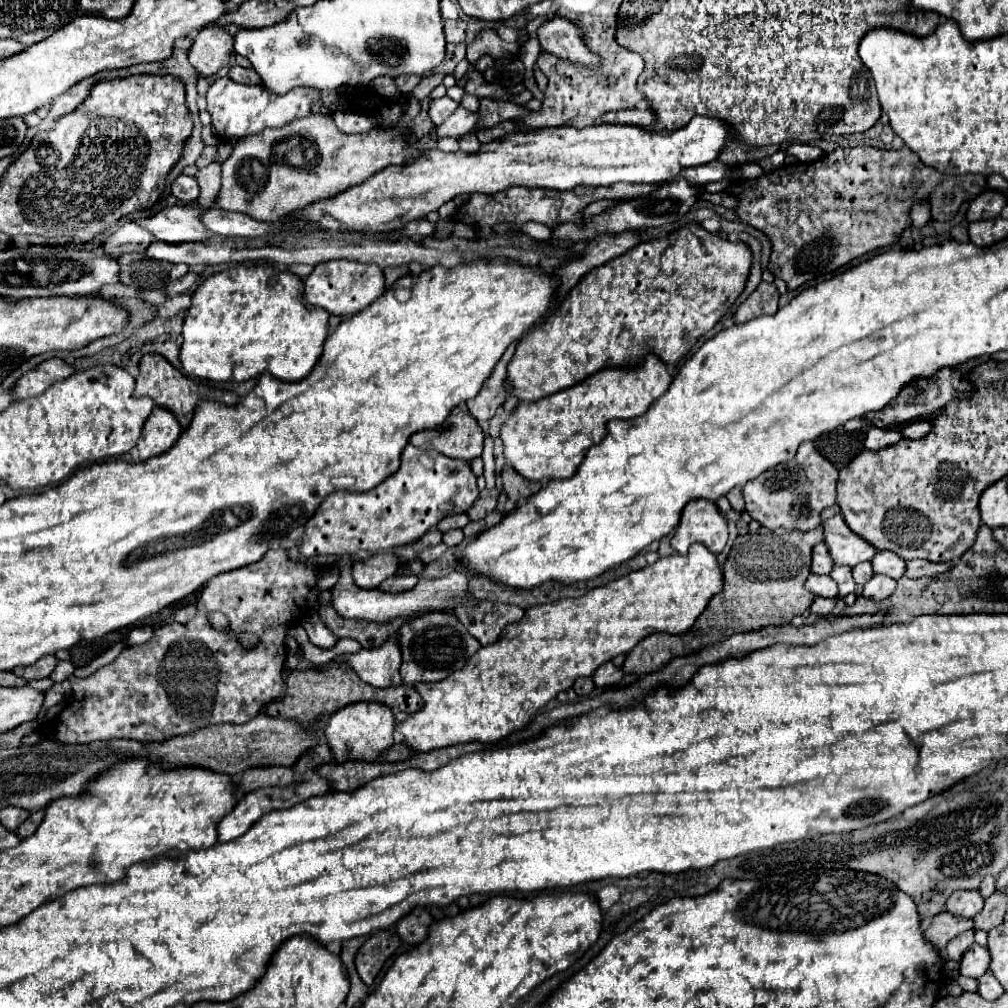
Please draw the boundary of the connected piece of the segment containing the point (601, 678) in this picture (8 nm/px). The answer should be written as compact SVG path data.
M611 661L599 665L599 669L593 673L593 683L597 687L609 687L615 685L623 679L623 671L619 667L615 667Z

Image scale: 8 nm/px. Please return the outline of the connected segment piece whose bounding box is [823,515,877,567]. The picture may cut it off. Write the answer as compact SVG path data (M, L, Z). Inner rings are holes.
M835 515L823 523L823 541L827 543L835 565L855 567L857 563L871 561L877 553L875 547L851 533L841 515Z

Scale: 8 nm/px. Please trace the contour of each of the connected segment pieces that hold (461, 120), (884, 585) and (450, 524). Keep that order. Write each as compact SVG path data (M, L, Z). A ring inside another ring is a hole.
M459 105L459 109L443 125L437 127L437 137L445 137L445 135L461 137L465 133L471 133L477 127L477 123L479 123L479 111L473 113Z
M873 575L871 581L867 581L867 585L863 587L863 597L865 599L873 599L873 601L883 601L887 599L891 593L895 591L895 579L887 577L887 575Z
M459 513L459 515L451 515L451 517L445 517L443 521L439 521L439 529L443 531L443 533L447 533L449 529L457 529L457 527L463 527L465 523L463 521L467 521L467 517L463 515L463 513Z

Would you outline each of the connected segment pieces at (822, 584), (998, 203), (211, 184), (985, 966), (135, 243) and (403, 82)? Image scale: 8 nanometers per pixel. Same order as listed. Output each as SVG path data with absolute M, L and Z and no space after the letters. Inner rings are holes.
M811 573L805 581L805 587L819 597L837 597L837 585L829 575Z
M983 191L977 195L969 209L967 209L967 221L979 221L979 219L995 219L1001 209L1007 205L1007 197L999 191Z
M215 161L215 163L199 169L195 179L199 181L199 187L201 187L201 197L197 201L205 203L205 205L211 205L213 197L221 189L221 163Z
M973 945L973 947L969 947L969 951L963 955L959 973L965 975L965 977L975 977L975 979L979 979L985 971L989 971L989 963L991 963L989 949L987 949L987 947L981 947L981 945Z
M125 223L117 227L117 231L111 237L105 237L105 241L101 241L101 253L115 255L115 257L125 253L141 253L153 241L155 237L151 237L147 229L139 229L139 225L135 223Z
M401 75L395 83L397 83L397 89L405 95L409 95L413 91L413 87L421 81L421 77L415 77L415 75Z

